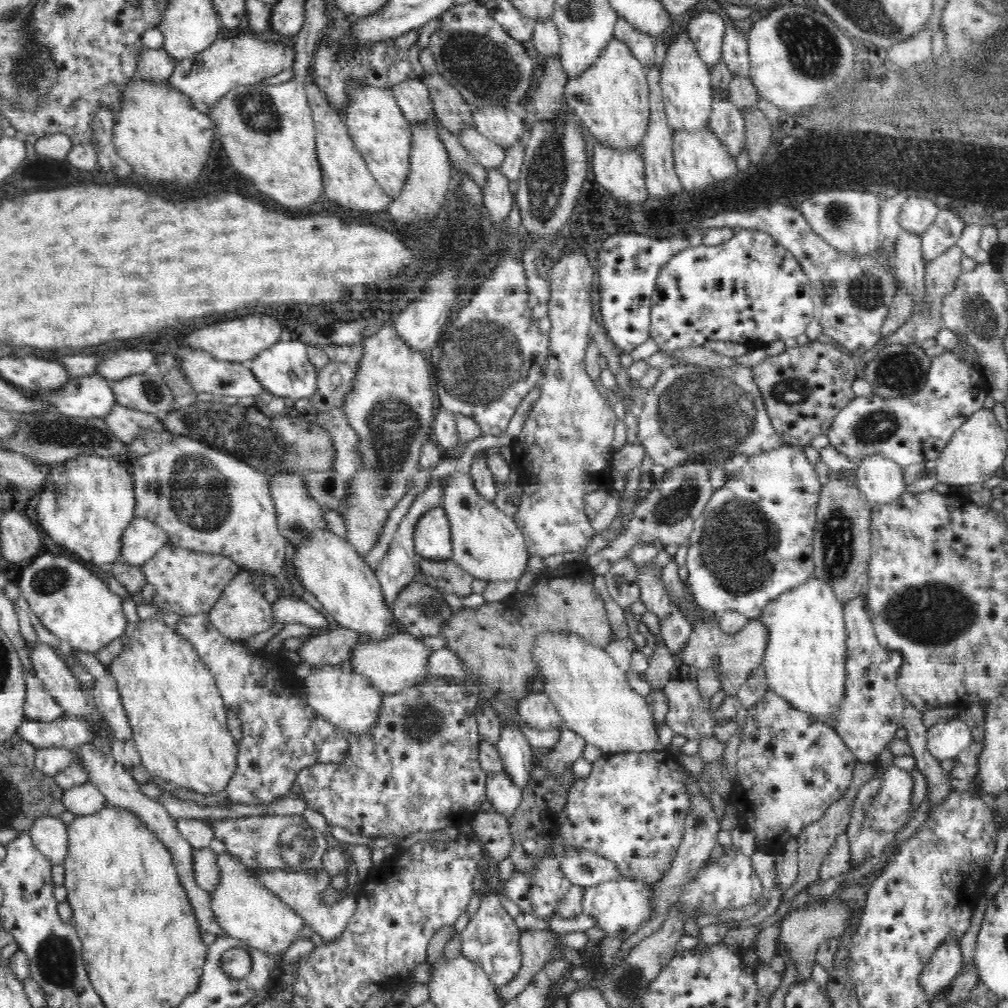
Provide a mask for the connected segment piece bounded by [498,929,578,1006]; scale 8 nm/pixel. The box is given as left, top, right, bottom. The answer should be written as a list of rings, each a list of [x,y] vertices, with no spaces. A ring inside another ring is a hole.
[[[548,929],[521,931],[519,945],[522,952],[522,972],[518,974],[516,980],[512,980],[508,986],[504,986],[498,992],[499,1001],[503,1006],[510,1004],[512,1000],[516,1000],[522,990],[525,990],[526,986],[528,986],[530,980],[537,973],[540,973],[544,969],[544,966],[552,962],[568,962],[568,966],[571,966],[571,960],[578,956],[577,950],[574,947],[570,947],[568,943],[564,943],[557,934],[550,932]]]

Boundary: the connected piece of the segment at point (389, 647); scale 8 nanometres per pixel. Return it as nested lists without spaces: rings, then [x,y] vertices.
[[[405,632],[390,636],[384,640],[370,640],[369,642],[356,642],[351,646],[350,663],[353,673],[366,676],[370,684],[376,687],[380,694],[388,695],[408,688],[410,685],[420,684],[424,681],[424,664],[430,653],[426,646],[416,637]]]

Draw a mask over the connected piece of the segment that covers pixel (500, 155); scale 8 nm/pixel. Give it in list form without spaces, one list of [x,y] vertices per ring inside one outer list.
[[[473,125],[460,128],[456,135],[456,143],[468,157],[472,157],[486,169],[500,167],[505,158],[504,148],[480,135]]]

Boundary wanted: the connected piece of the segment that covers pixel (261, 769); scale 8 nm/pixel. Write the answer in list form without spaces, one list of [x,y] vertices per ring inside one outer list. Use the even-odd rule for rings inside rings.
[[[206,614],[184,617],[178,622],[177,628],[180,634],[199,648],[203,662],[216,677],[217,689],[221,694],[225,709],[238,718],[242,727],[243,738],[237,745],[235,769],[226,785],[223,797],[230,801],[257,803],[285,795],[303,768],[311,767],[312,764],[339,761],[348,751],[348,743],[344,739],[346,732],[343,729],[317,718],[301,703],[297,696],[299,688],[294,690],[295,693],[292,692],[292,688],[288,688],[286,682],[280,680],[279,672],[266,670],[261,654],[253,656],[242,644],[228,643],[218,633]]]

